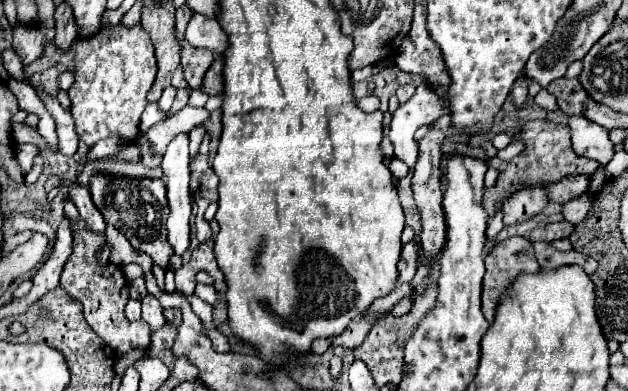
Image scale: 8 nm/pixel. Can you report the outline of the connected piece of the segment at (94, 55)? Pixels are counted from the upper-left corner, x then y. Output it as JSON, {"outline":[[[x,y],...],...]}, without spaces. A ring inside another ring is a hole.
{"outline":[[[118,24],[114,28],[102,28],[92,38],[78,38],[72,44],[72,50],[76,50],[76,82],[68,94],[80,140],[92,146],[106,136],[118,134],[124,140],[134,142],[140,134],[140,112],[144,112],[148,104],[148,88],[152,88],[156,78],[156,58],[150,36],[140,24],[132,28]]]}

